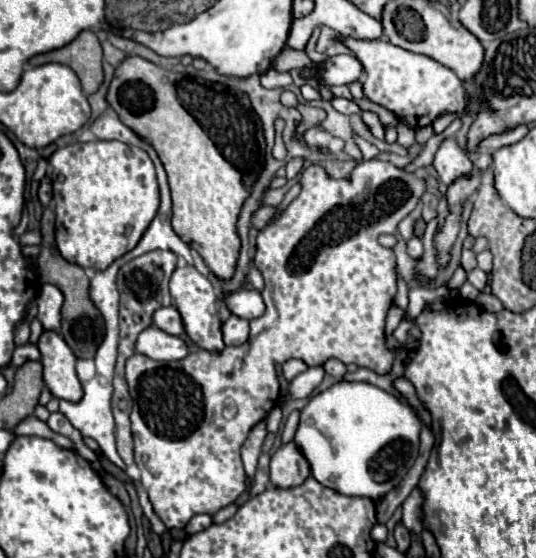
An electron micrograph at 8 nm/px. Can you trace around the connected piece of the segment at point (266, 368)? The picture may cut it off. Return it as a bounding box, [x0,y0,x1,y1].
[126,160,426,528]

